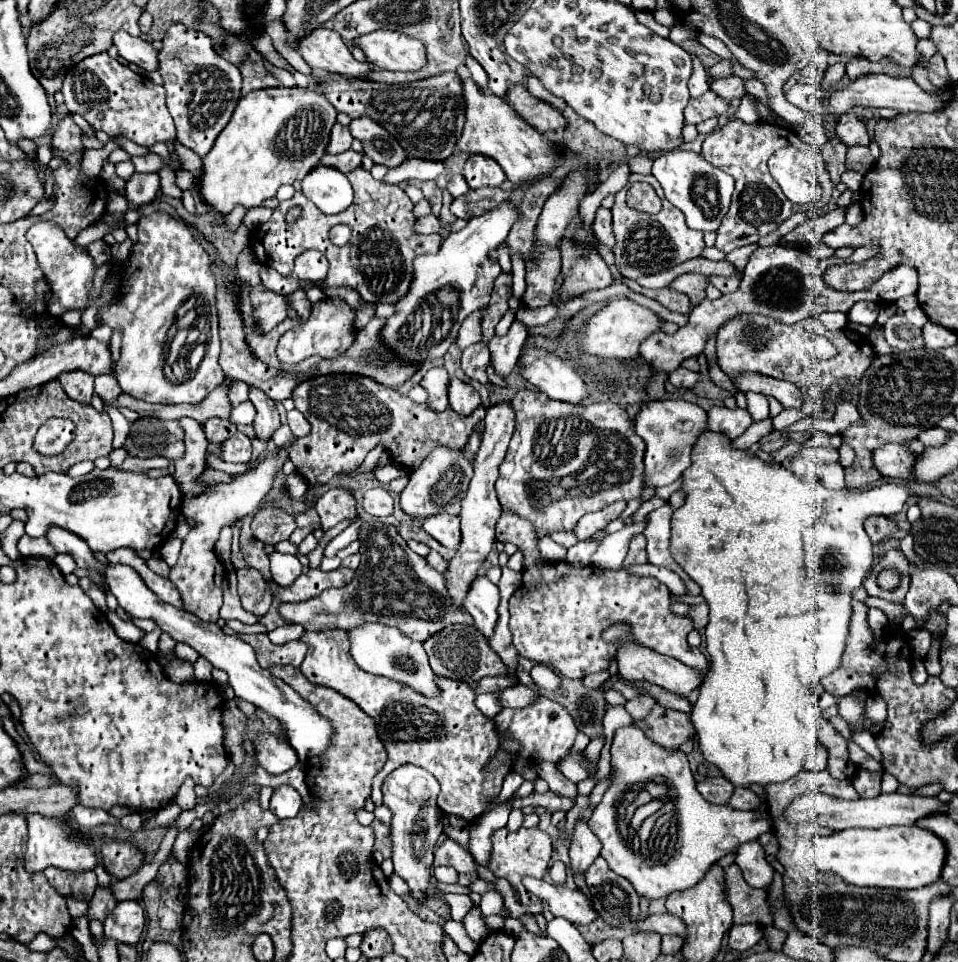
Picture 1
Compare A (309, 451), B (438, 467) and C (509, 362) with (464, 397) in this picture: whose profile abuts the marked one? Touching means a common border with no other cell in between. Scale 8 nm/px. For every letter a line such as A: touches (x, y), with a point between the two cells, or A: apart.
A: touches (464, 415)
B: apart
C: apart

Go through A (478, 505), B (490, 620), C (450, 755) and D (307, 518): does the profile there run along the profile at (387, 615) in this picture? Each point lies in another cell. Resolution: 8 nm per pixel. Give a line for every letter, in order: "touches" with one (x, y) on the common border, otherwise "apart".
A: touches (450, 595)
B: touches (469, 616)
C: touches (325, 630)
D: apart

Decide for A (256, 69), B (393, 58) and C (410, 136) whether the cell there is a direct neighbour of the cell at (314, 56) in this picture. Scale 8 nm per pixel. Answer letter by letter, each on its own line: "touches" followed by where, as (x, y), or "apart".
A: apart
B: touches (371, 63)
C: touches (347, 77)

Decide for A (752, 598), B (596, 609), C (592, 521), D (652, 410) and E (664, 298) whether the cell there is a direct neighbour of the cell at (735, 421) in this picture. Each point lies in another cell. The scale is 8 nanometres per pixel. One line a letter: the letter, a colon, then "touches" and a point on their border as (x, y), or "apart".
A: touches (722, 434)
B: apart
C: apart
D: touches (707, 420)
E: apart

